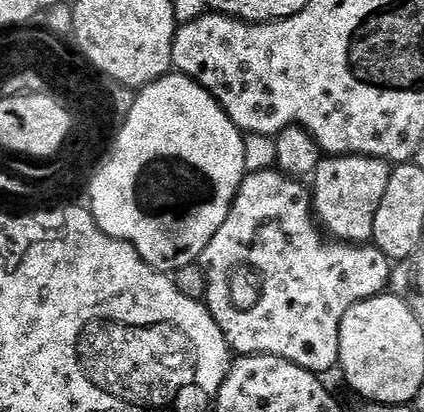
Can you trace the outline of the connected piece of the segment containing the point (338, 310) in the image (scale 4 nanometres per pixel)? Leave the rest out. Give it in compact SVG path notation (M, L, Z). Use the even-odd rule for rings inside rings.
M275 168L262 170L256 174L247 174L244 177L225 224L221 224L221 228L205 248L201 259L203 275L207 281L205 305L213 316L213 320L217 320L217 328L221 328L228 346L236 355L268 354L277 356L305 368L311 374L327 376L331 369L336 369L339 366L339 353L341 352L339 333L341 332L341 320L345 320L345 312L349 312L349 308L353 308L357 303L367 302L388 289L393 278L393 263L373 244L346 244L338 240L328 240L315 217L312 191L308 187L306 190L303 186L306 185L302 181L288 178L286 174Z

